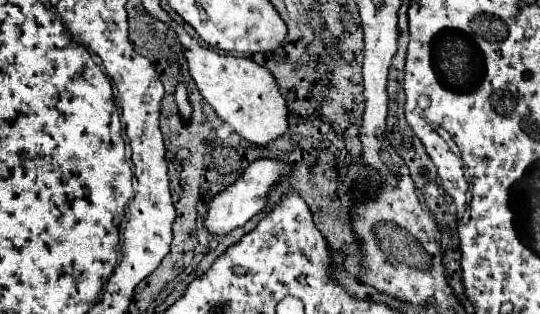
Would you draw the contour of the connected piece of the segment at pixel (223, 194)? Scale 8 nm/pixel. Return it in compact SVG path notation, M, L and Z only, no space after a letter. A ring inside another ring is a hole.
M256 159L246 171L244 175L240 175L230 187L226 187L224 191L220 191L218 195L212 197L212 201L208 203L208 213L204 219L204 227L208 229L208 233L212 235L226 235L236 227L242 227L248 219L252 219L264 205L266 205L266 197L268 191L272 189L272 185L286 175L290 169L288 165L284 165L282 161L274 161L274 159Z

